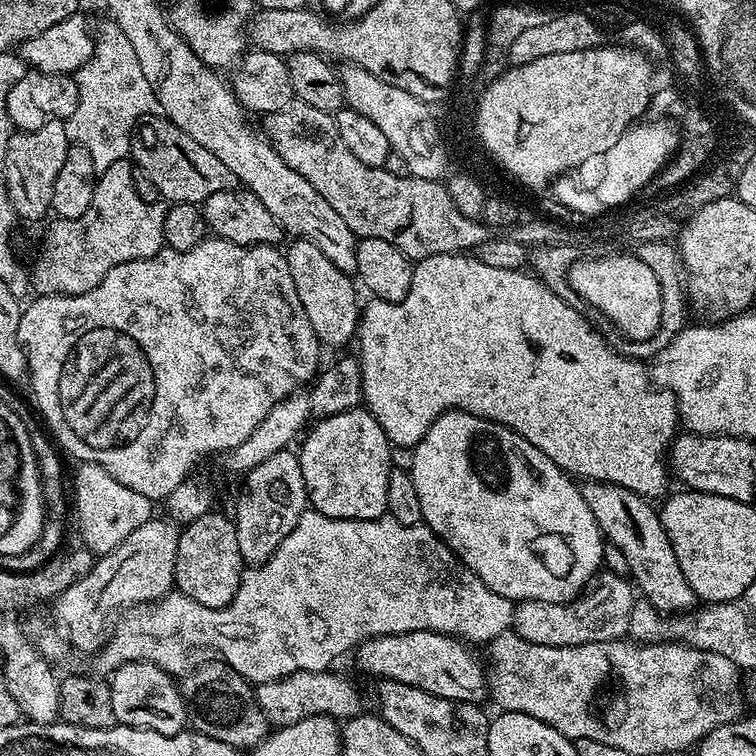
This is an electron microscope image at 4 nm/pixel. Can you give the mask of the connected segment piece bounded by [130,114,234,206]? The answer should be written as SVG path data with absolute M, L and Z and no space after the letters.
M160 114L145 116L139 121L138 127L132 133L130 156L135 167L139 171L141 168L145 178L168 199L169 205L200 206L206 198L210 198L210 194L218 194L218 190L226 190L234 184L232 172L215 154L198 146L198 142L194 142L190 134L182 134L178 126L174 126Z

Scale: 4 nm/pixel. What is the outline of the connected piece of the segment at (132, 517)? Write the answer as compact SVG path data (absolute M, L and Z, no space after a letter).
M81 463L76 477L70 480L70 500L74 505L74 524L80 527L83 547L89 553L103 554L112 552L138 526L153 519L153 501L148 500L138 490L130 490L130 486L122 486L118 478L111 476L108 471L97 464Z

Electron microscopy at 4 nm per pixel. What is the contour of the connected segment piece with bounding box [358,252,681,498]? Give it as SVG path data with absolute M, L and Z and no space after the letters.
M454 252L438 254L425 260L415 261L412 269L412 285L406 298L402 298L402 302L395 304L375 298L369 299L369 301L369 304L363 305L358 329L362 404L376 419L378 426L382 426L382 430L387 434L388 441L392 445L415 449L416 444L422 442L426 430L430 430L430 426L443 412L468 412L471 416L477 416L514 430L522 438L526 438L526 442L530 442L535 448L542 450L542 454L546 454L546 458L550 458L563 472L567 472L573 478L579 478L584 482L622 486L645 498L660 495L663 497L669 491L670 469L666 463L666 457L668 449L672 447L672 442L676 439L678 429L681 427L676 395L665 388L657 388L652 383L649 369L645 365L643 368L638 362L639 359L625 356L613 345L612 349L592 329L591 322L583 316L585 313L581 309L571 308L569 304L562 302L562 298L558 298L558 294L551 292L541 280L536 279L535 275L524 270L497 270L494 266L486 266L486 262L482 262L472 254Z

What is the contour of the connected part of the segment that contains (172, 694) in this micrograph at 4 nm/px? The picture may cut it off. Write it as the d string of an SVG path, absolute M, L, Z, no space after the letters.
M150 660L123 664L110 676L110 702L114 705L117 725L125 728L154 730L154 734L173 736L189 727L188 705L173 673Z

